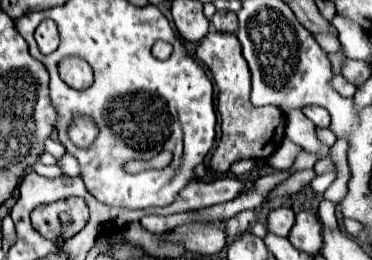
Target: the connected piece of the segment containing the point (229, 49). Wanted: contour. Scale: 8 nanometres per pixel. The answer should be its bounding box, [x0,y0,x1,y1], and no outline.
[195,31,285,175]

